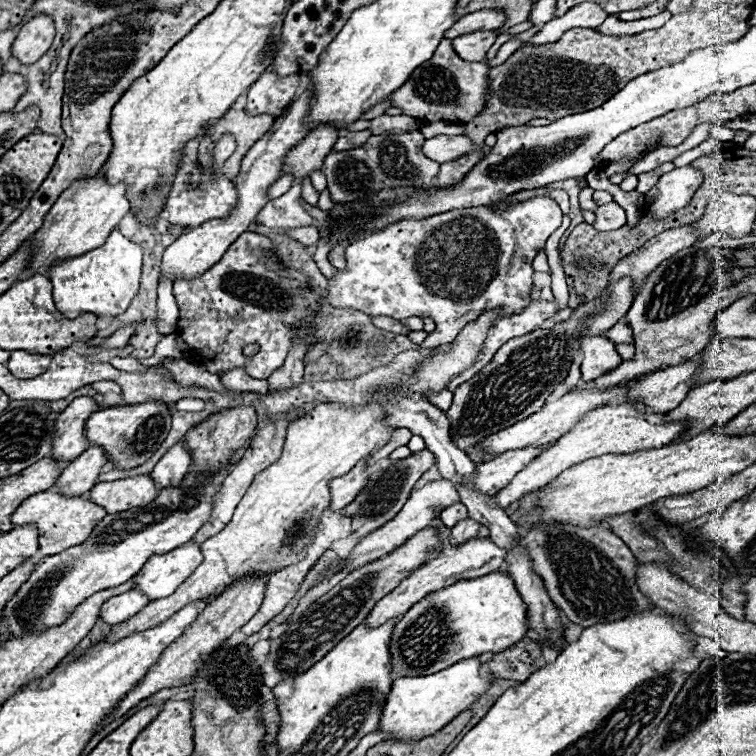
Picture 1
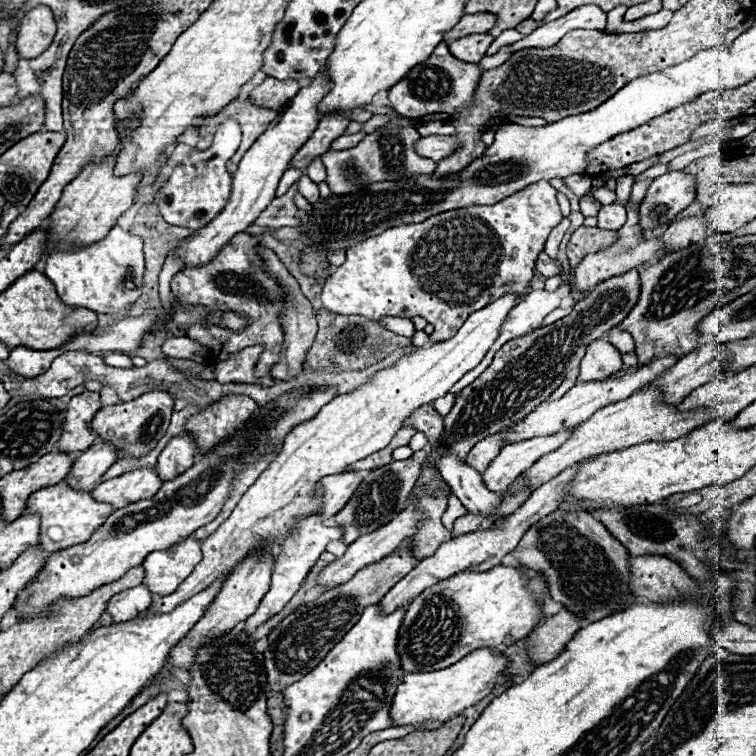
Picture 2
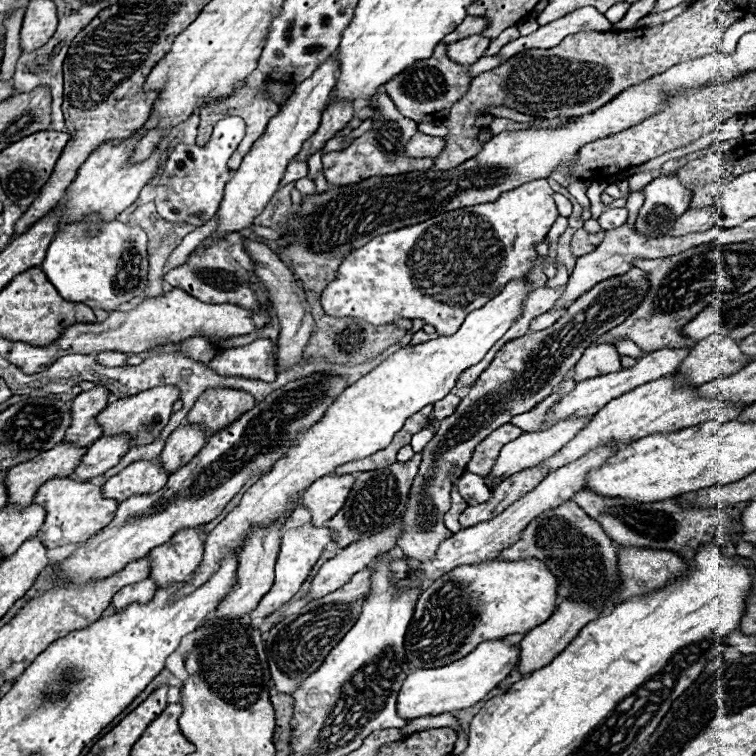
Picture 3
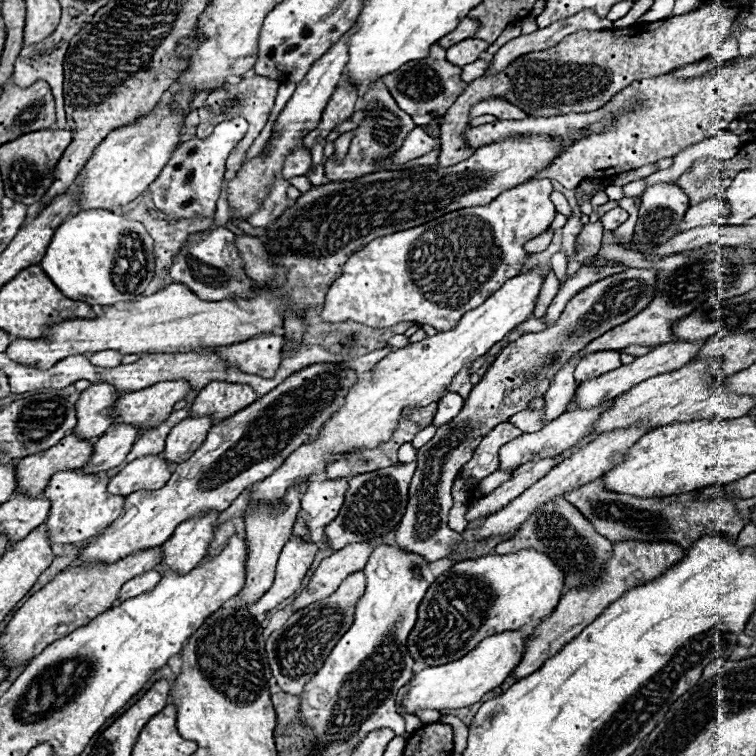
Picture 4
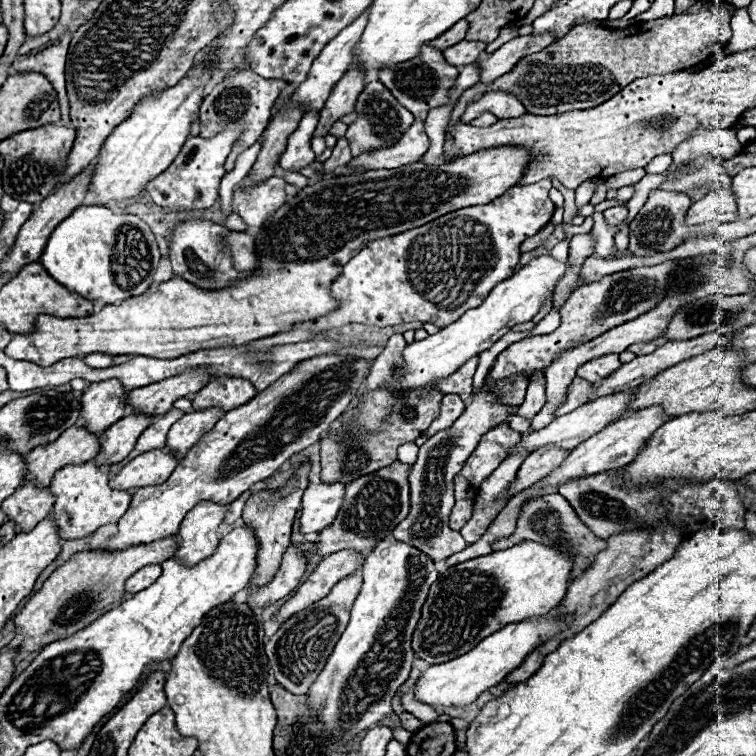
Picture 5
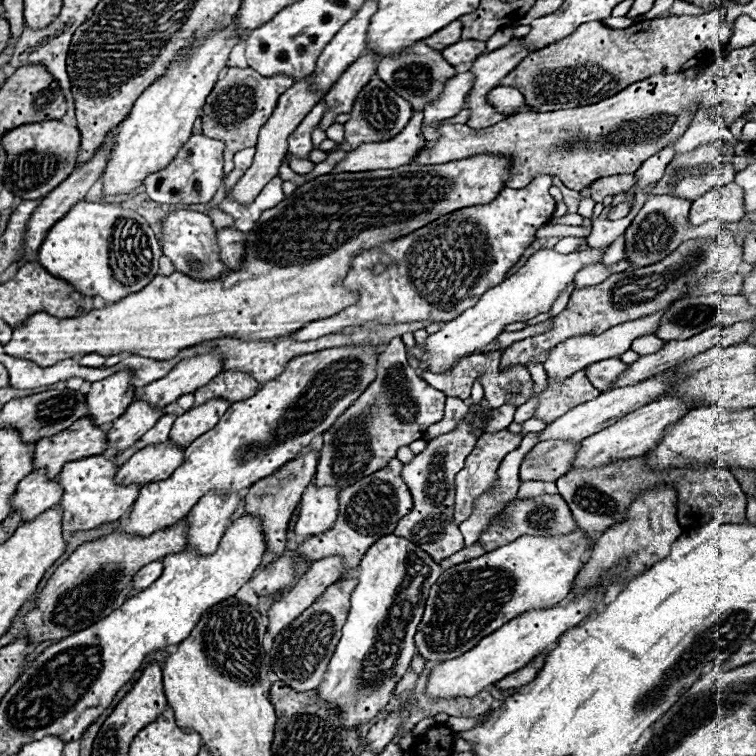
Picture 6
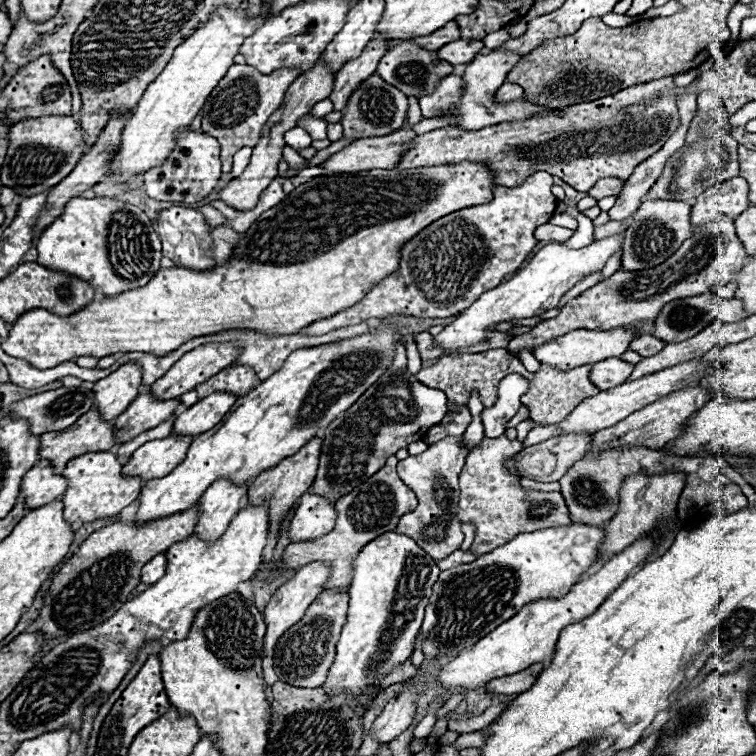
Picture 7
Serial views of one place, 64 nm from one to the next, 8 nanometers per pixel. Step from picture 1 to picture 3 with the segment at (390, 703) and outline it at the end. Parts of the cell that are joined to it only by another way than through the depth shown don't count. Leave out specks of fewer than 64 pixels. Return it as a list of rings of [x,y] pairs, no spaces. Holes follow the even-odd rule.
[[[527,633],[510,635],[500,640],[486,640],[478,644],[478,648],[474,648],[468,656],[456,660],[456,664],[452,662],[442,668],[414,670],[400,688],[396,704],[398,714],[404,720],[412,720],[420,716],[438,716],[444,712],[454,712],[474,706],[514,670],[520,656],[518,644]]]

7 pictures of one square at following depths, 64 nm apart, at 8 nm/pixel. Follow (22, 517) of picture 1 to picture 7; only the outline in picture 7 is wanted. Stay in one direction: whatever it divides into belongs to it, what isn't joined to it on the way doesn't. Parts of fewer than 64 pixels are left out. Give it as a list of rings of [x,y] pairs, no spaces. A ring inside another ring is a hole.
[[[88,452],[76,456],[66,464],[62,474],[68,478],[68,488],[62,498],[64,518],[74,528],[86,522],[94,522],[98,518],[120,514],[120,510],[132,504],[142,490],[142,478],[124,476],[122,464],[118,462],[118,456],[112,452]]]

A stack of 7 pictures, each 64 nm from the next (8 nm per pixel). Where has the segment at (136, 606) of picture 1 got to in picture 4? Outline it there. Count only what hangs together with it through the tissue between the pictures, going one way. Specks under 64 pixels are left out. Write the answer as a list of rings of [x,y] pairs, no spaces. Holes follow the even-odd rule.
[[[154,568],[152,572],[144,572],[144,576],[136,576],[136,578],[128,580],[128,582],[122,586],[122,590],[120,590],[120,602],[122,602],[122,600],[128,600],[128,598],[132,598],[132,596],[138,596],[138,594],[142,594],[142,592],[152,590],[160,578],[162,578],[160,572]]]

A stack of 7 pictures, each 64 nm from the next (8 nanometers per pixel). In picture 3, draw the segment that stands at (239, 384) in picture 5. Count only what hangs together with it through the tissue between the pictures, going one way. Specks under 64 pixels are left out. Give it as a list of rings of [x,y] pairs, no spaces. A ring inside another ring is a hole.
[[[208,388],[194,402],[186,420],[190,424],[202,424],[204,430],[226,428],[240,414],[248,412],[256,404],[256,398],[236,388]]]

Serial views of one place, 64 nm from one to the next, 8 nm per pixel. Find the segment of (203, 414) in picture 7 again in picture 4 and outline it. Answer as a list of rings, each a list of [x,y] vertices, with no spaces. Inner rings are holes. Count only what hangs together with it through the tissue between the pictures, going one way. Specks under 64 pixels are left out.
[[[188,416],[188,418],[184,418],[182,422],[178,422],[170,430],[162,456],[170,464],[178,464],[178,462],[188,460],[188,456],[192,456],[192,452],[202,444],[210,426],[212,426],[212,416],[196,416],[196,418]]]

